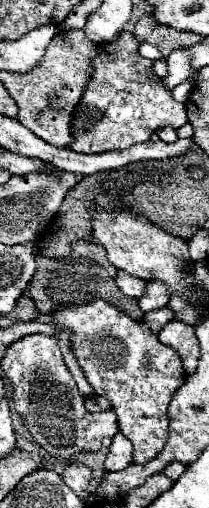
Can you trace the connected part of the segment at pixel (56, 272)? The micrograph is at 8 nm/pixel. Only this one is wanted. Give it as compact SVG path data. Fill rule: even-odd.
M78 240L66 258L44 258L42 254L38 254L36 264L38 264L36 274L32 276L24 294L28 294L34 300L34 306L40 314L52 314L58 308L68 308L74 304L86 304L94 298L100 298L100 300L106 300L112 306L120 308L130 318L142 320L144 312L140 310L138 300L120 294L120 288L116 286L116 280L114 280L118 270L108 262L104 248L100 244L96 244L92 240ZM80 288L84 288L84 290L80 290Z

